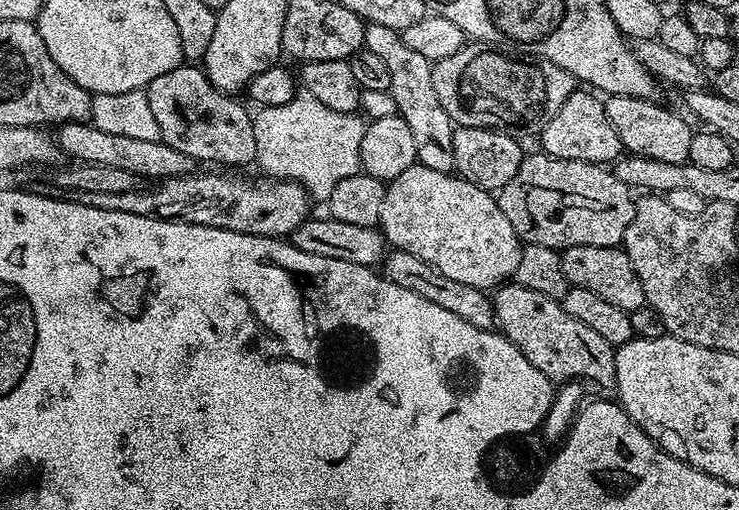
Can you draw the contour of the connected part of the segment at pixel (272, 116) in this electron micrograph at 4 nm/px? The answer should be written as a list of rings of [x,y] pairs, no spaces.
[[[305,92],[286,102],[283,106],[260,108],[253,117],[256,157],[265,166],[265,173],[271,179],[295,180],[307,189],[311,199],[326,202],[330,191],[344,178],[359,175],[361,171],[361,144],[365,121],[355,113],[331,110]]]

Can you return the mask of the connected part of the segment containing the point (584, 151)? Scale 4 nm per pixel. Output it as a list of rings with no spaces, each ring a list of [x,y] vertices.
[[[592,90],[572,92],[570,98],[562,102],[562,110],[558,110],[558,114],[554,114],[554,118],[540,129],[538,139],[544,147],[541,148],[543,155],[559,160],[585,160],[608,166],[619,160],[624,152],[618,130],[614,130],[614,126],[610,126],[610,118],[606,118],[604,100]]]

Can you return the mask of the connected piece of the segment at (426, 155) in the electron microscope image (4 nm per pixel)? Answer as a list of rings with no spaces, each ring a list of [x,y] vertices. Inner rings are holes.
[[[368,24],[364,30],[364,48],[378,54],[378,58],[386,62],[386,70],[390,70],[390,91],[398,115],[406,122],[406,126],[410,126],[410,134],[414,134],[414,150],[418,163],[430,166],[430,170],[452,172],[456,167],[452,137],[454,125],[446,110],[442,110],[438,94],[434,94],[433,61],[422,58],[422,54],[410,50],[403,35],[390,26]]]

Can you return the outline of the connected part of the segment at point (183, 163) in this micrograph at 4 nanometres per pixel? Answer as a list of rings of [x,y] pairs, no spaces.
[[[91,122],[61,124],[55,129],[54,139],[59,144],[61,153],[65,157],[73,156],[71,158],[73,161],[130,170],[130,174],[148,182],[159,182],[170,176],[185,176],[197,171],[198,168],[198,161],[190,158],[190,154],[182,154],[182,150],[174,150],[174,146],[164,143],[161,139],[145,142],[143,138],[126,138],[126,134],[110,134]]]

